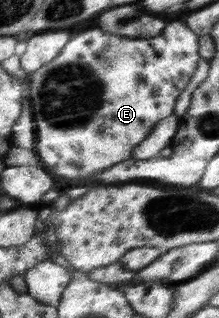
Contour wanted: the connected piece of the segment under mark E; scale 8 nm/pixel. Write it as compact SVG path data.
M178 21L166 25L162 34L150 38L130 38L128 36L118 36L94 27L86 29L82 33L72 35L71 41L66 45L57 59L47 63L38 70L33 70L28 75L30 78L29 101L35 122L35 144L34 152L39 158L41 166L51 175L58 175L62 179L84 179L98 173L102 173L108 167L116 166L118 163L126 162L133 157L133 151L138 145L145 141L152 133L157 124L174 114L174 103L178 95L184 91L188 85L188 80L192 78L198 63L198 34L184 23Z

